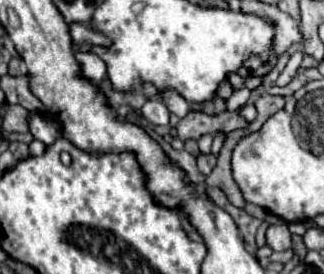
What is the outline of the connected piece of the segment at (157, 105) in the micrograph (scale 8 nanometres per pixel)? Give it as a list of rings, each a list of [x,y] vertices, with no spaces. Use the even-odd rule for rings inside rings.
[[[148,99],[148,101],[142,105],[142,115],[144,115],[150,123],[154,123],[154,125],[168,125],[170,111],[168,111],[168,107],[166,107],[162,101]]]

